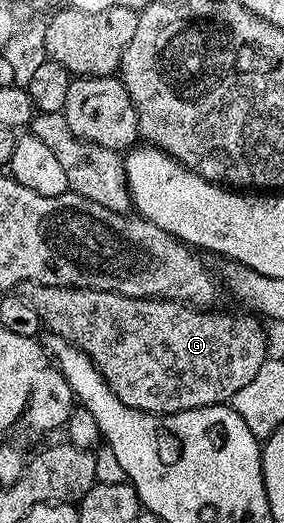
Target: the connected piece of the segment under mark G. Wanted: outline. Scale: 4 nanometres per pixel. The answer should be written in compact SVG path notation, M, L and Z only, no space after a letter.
M32 281L20 284L16 293L36 309L36 317L40 317L47 332L62 335L94 362L110 391L116 393L124 405L153 415L229 404L268 358L266 335L257 323L259 320L250 313L225 315L219 309L199 309L171 299L133 299L100 289L57 287Z

